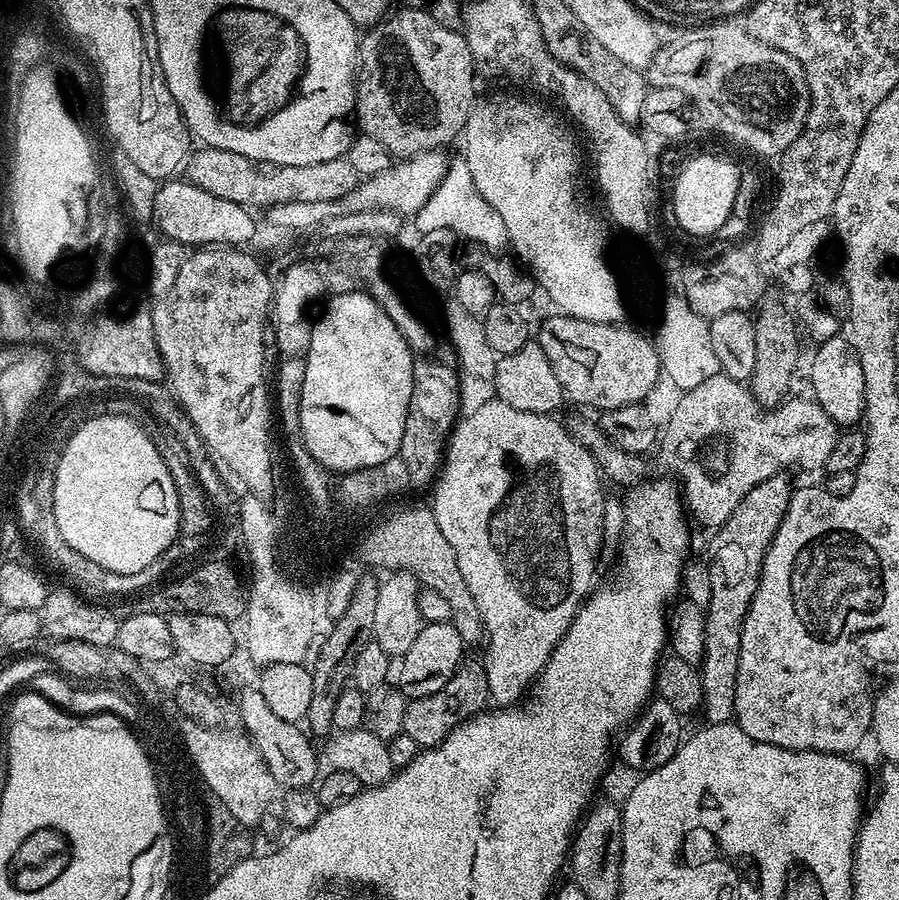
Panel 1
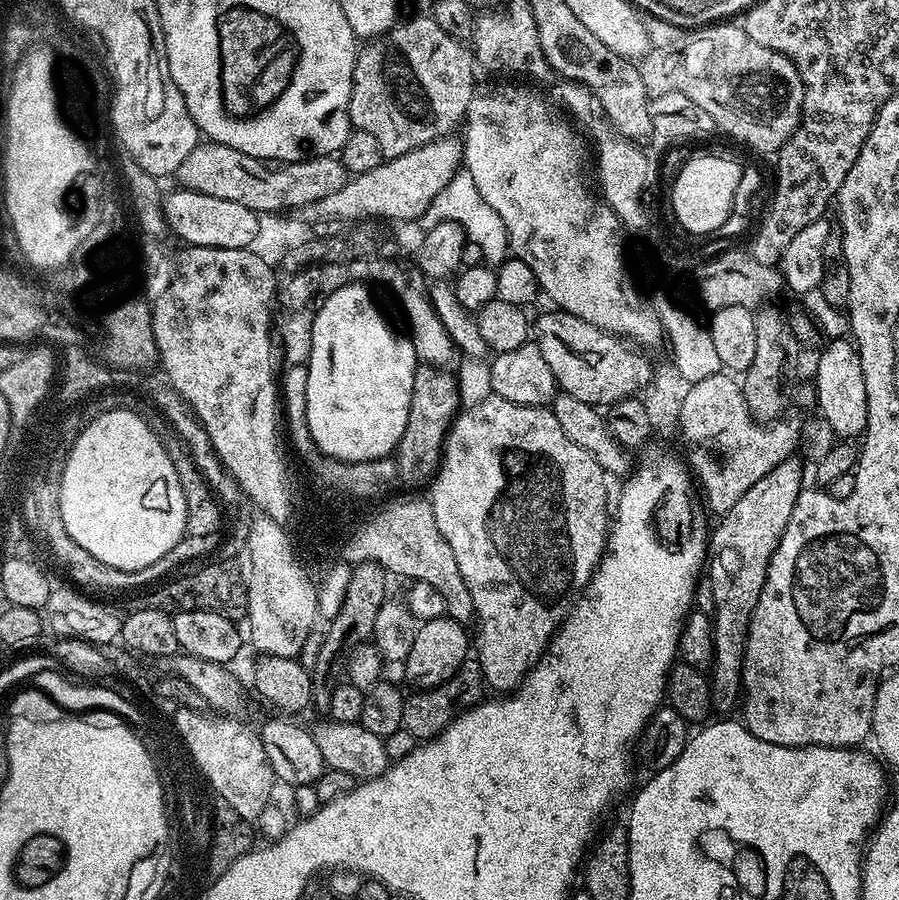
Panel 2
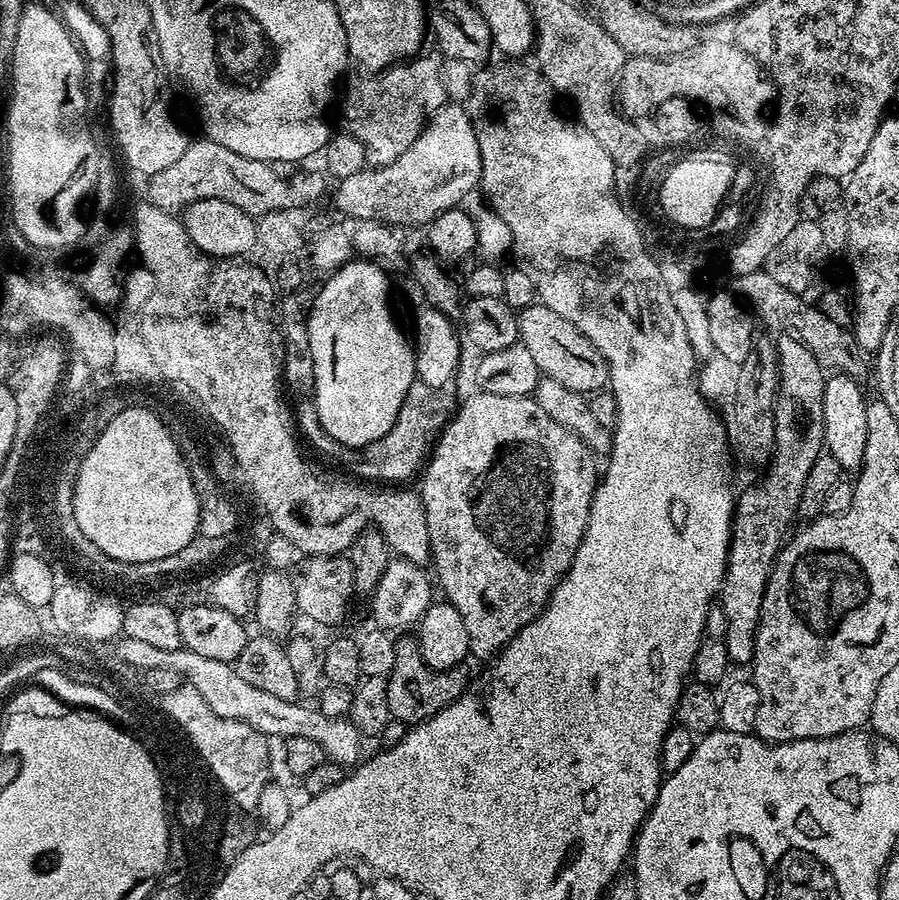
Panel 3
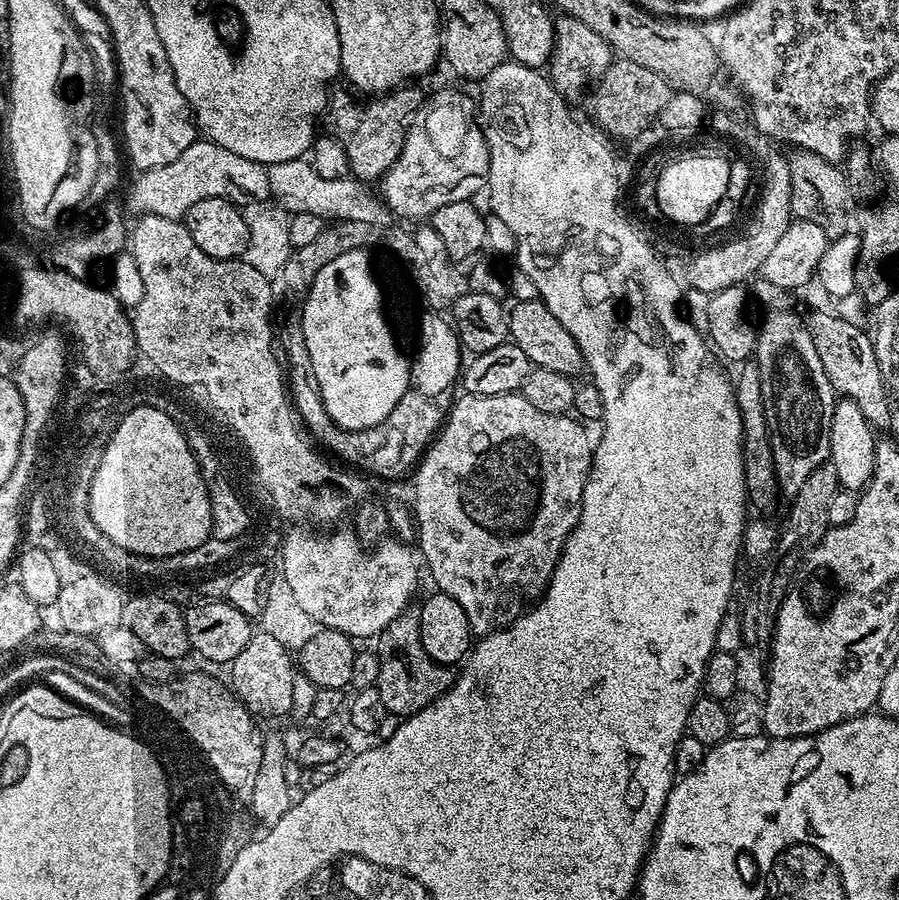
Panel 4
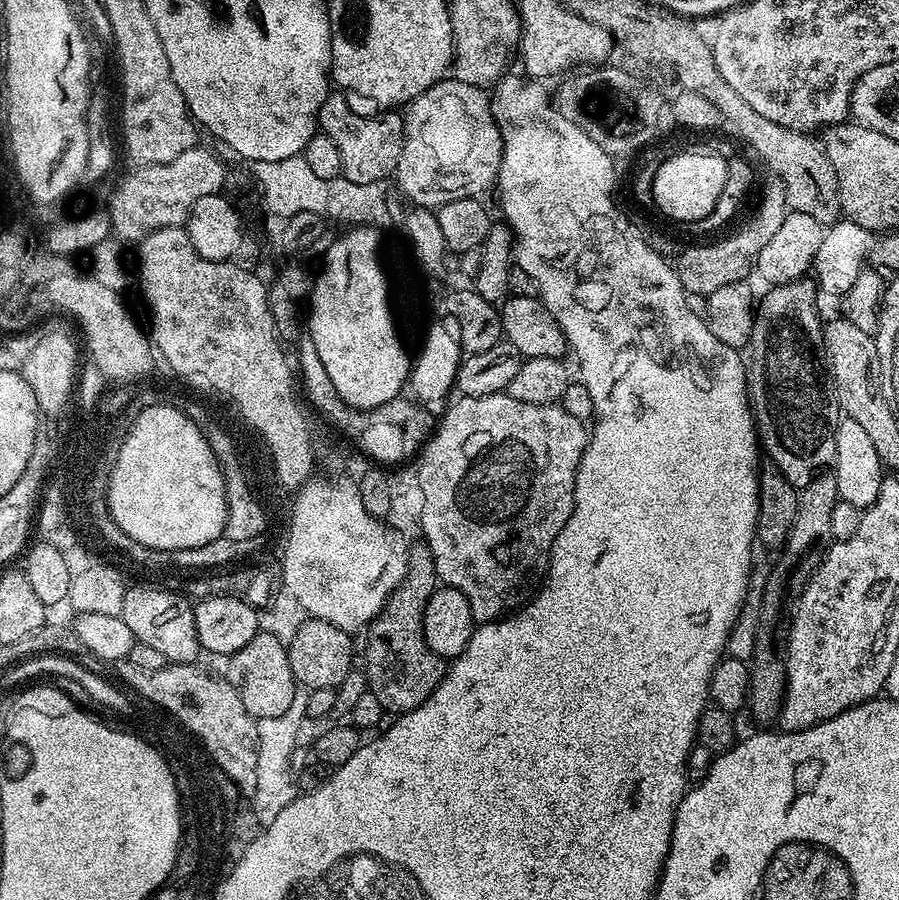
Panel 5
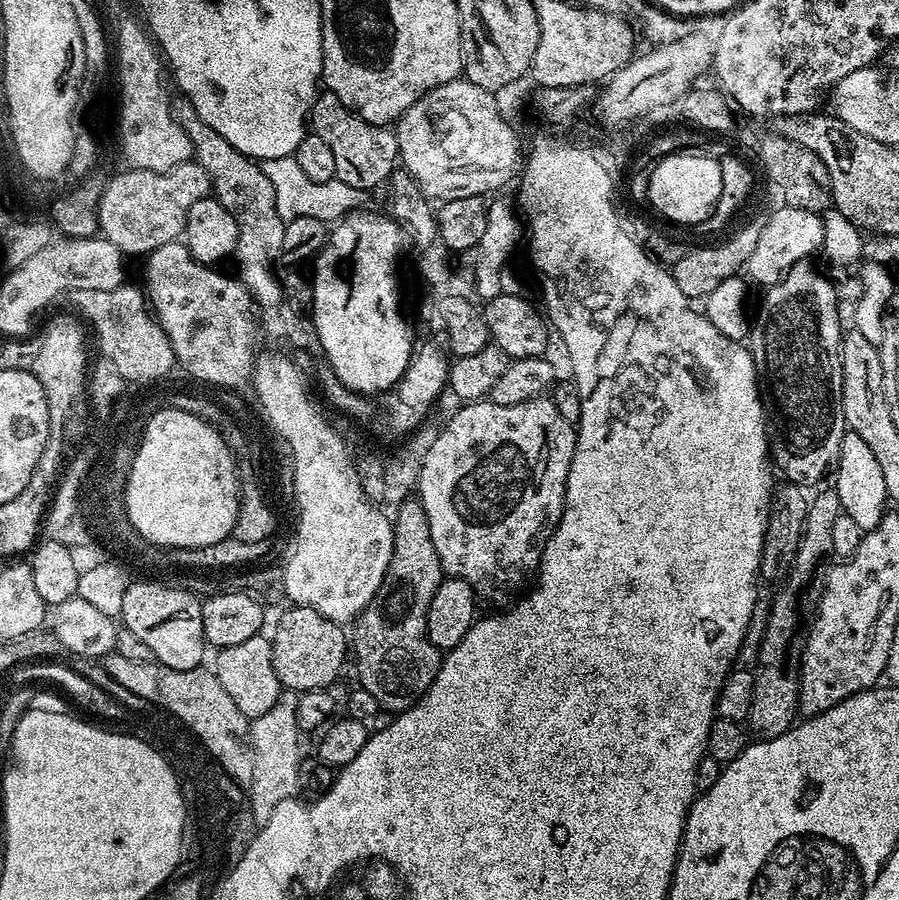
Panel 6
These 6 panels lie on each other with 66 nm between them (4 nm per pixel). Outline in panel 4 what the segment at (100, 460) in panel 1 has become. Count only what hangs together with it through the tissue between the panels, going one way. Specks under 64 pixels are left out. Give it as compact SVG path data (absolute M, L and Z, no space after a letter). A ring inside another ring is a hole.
M147 402L141 403L141 408L128 408L124 417L118 421L115 427L117 428L113 430L112 437L103 445L106 450L104 468L100 468L97 473L92 474L89 486L89 514L97 526L97 530L101 532L104 538L112 540L128 552L134 552L139 556L164 557L198 547L200 543L209 538L212 530L210 498L208 497L208 486L204 479L204 473L200 471L200 466L196 463L196 456L187 444L183 430L167 416L163 407L152 407Z

